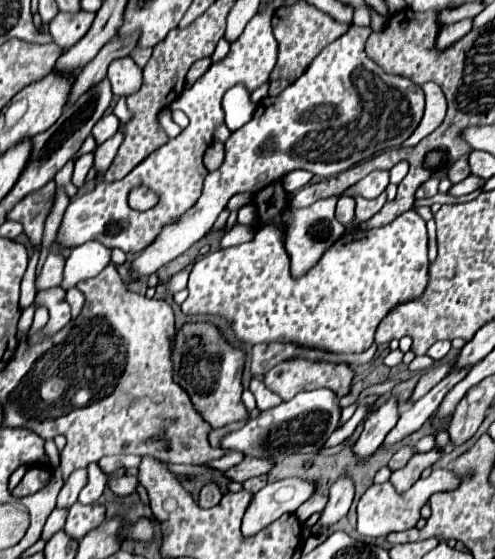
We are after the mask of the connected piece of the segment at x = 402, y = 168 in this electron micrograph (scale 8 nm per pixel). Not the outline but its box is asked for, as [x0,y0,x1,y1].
[389,161,409,185]

